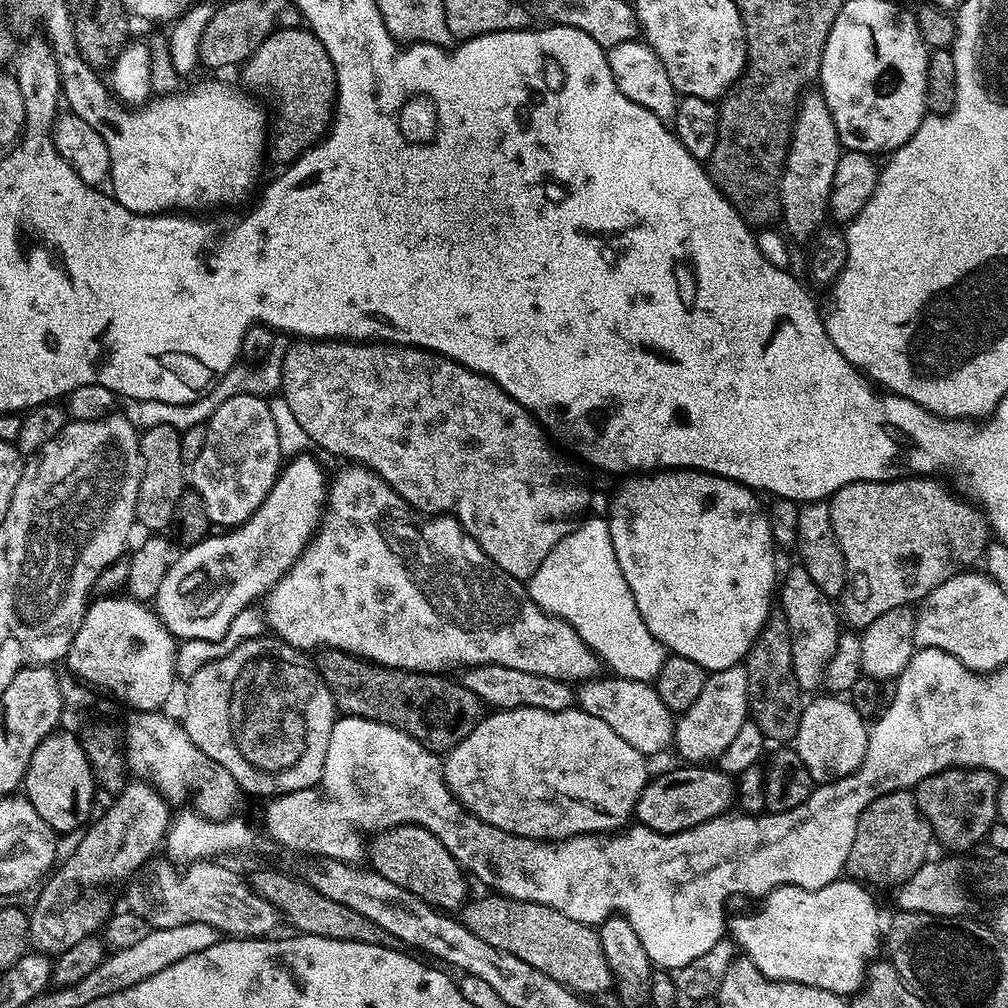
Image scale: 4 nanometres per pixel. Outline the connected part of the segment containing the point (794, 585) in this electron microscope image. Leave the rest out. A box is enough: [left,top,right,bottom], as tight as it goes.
[778,566,842,693]

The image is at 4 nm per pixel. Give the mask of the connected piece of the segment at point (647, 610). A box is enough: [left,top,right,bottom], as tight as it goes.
[606,470,778,674]

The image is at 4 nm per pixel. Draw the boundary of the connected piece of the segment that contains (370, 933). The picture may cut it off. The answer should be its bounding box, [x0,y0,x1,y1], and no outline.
[250,868,389,944]

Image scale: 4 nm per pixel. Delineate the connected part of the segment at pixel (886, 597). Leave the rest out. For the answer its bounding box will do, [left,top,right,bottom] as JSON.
[827,475,990,630]

